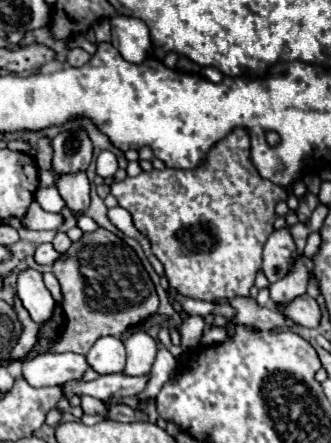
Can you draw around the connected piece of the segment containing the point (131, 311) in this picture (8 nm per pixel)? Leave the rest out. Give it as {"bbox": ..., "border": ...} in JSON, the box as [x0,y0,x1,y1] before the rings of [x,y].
{"bbox":[54,228,158,356],"border":[[[104,228],[88,232],[82,236],[82,240],[74,242],[68,248],[68,252],[62,254],[54,262],[54,276],[58,278],[58,282],[62,286],[62,294],[64,294],[62,308],[66,314],[66,328],[54,344],[56,352],[76,352],[76,354],[86,356],[90,352],[92,344],[100,336],[120,336],[124,330],[146,322],[158,310],[158,294],[156,294],[154,284],[152,284],[148,272],[144,270],[140,258],[124,240],[120,240],[116,234],[112,234]]]}

